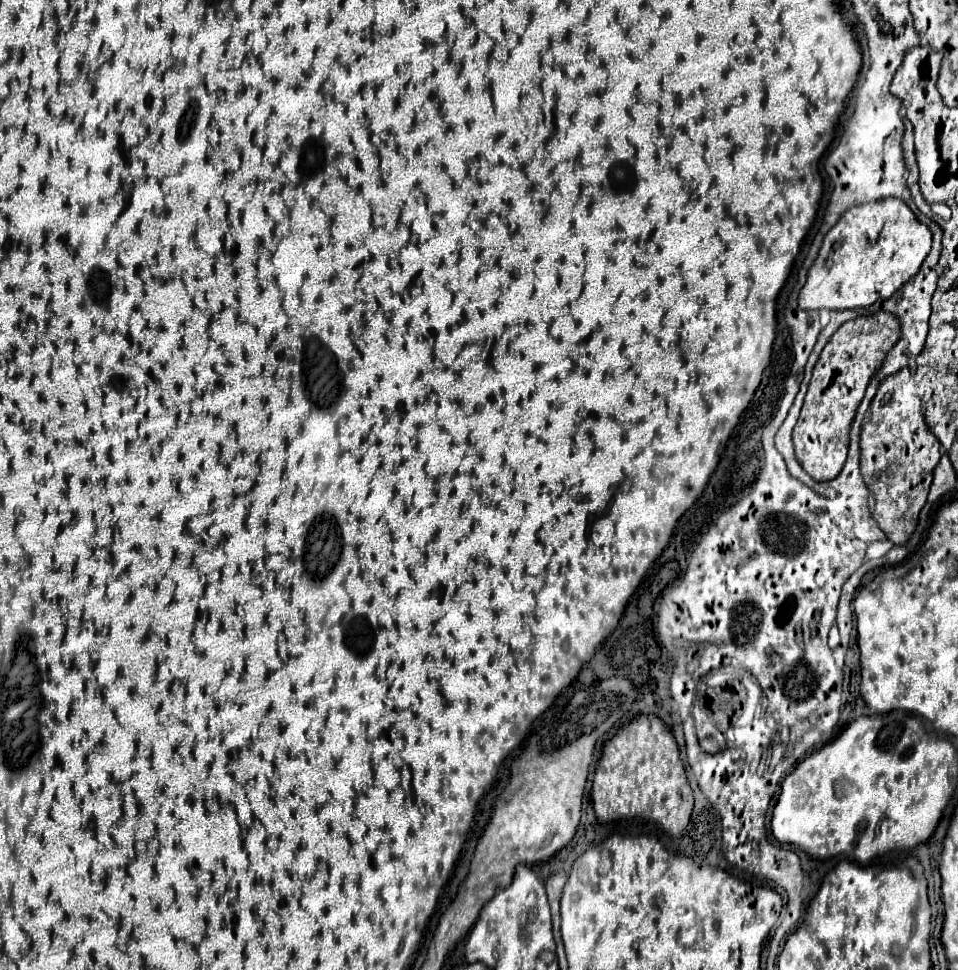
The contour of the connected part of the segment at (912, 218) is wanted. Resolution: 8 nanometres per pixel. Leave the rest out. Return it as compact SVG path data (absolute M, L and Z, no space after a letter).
M880 199L872 203L862 203L850 207L840 221L824 237L822 249L810 267L808 281L800 293L800 307L804 311L822 311L822 309L852 309L868 307L876 301L888 299L896 289L900 289L914 273L918 273L922 261L930 253L932 231L922 225L914 211L902 199Z

